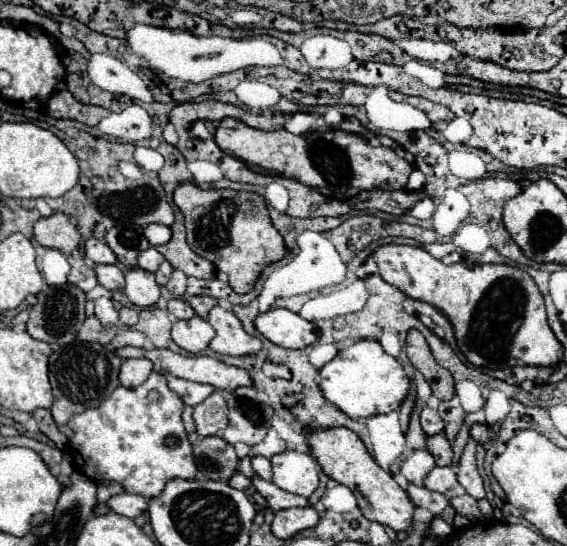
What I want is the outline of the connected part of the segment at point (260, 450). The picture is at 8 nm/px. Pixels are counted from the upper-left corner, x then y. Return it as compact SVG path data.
M273 428L267 432L267 436L259 444L251 446L251 456L269 458L269 456L277 456L277 452L285 452L285 442L279 438L279 434Z

